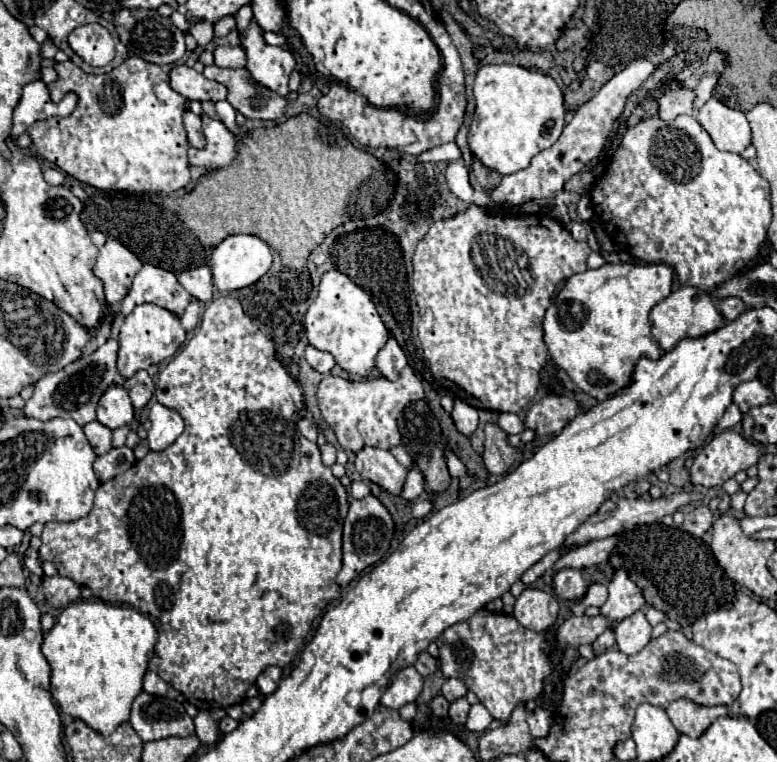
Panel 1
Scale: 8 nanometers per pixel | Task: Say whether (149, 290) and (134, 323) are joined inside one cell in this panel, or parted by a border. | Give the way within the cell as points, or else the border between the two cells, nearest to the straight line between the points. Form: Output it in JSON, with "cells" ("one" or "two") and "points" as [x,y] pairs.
{"cells":"two","points":[[126,313],[131,312],[136,305],[153,303],[167,309],[170,313],[176,315],[177,318],[180,318]]}

